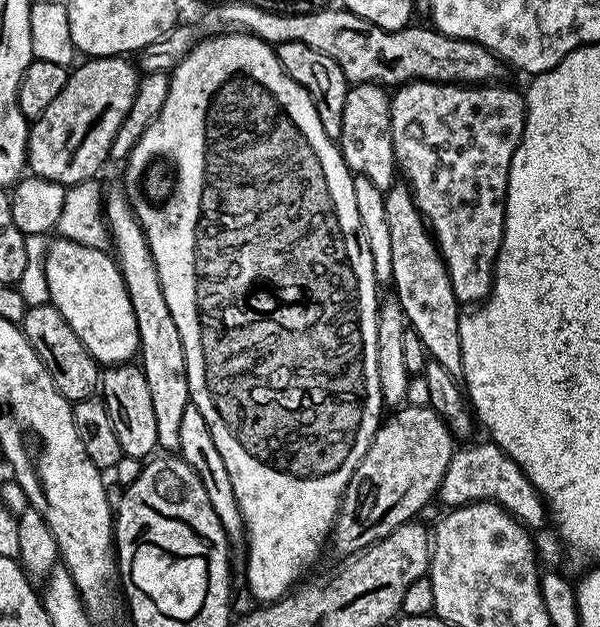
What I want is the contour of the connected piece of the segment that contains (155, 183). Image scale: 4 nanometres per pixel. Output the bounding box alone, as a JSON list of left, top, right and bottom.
[122,31,385,605]

